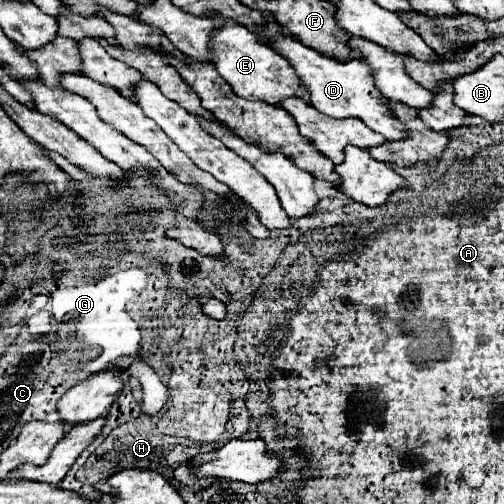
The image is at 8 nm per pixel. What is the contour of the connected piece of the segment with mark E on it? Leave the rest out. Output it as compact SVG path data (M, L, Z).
M225 19L223 27L213 29L211 53L219 75L233 87L235 95L241 95L243 99L249 101L261 99L269 105L281 105L281 101L287 97L297 97L307 103L311 101L307 87L299 83L299 77L295 75L295 69L287 63L287 59L283 59L271 47L259 43L255 33L247 31L245 27L237 25L231 19Z

